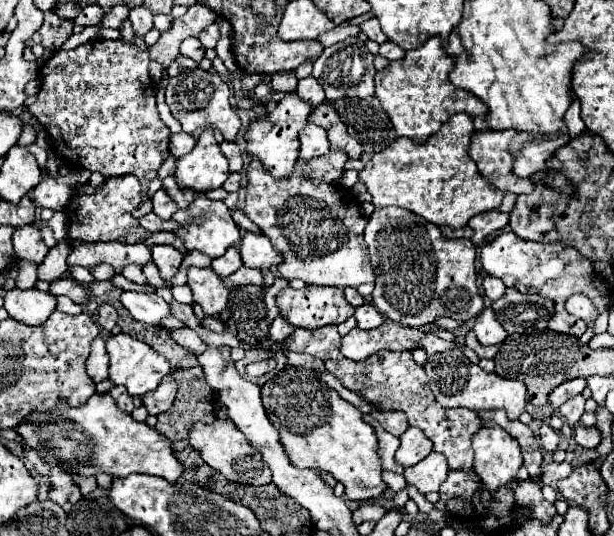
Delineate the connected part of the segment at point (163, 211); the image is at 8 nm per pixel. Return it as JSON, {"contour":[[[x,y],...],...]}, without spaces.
{"contour":[[[159,189],[159,191],[153,195],[153,213],[159,215],[161,219],[169,219],[177,209],[179,209],[177,203],[165,193],[165,189]]]}

